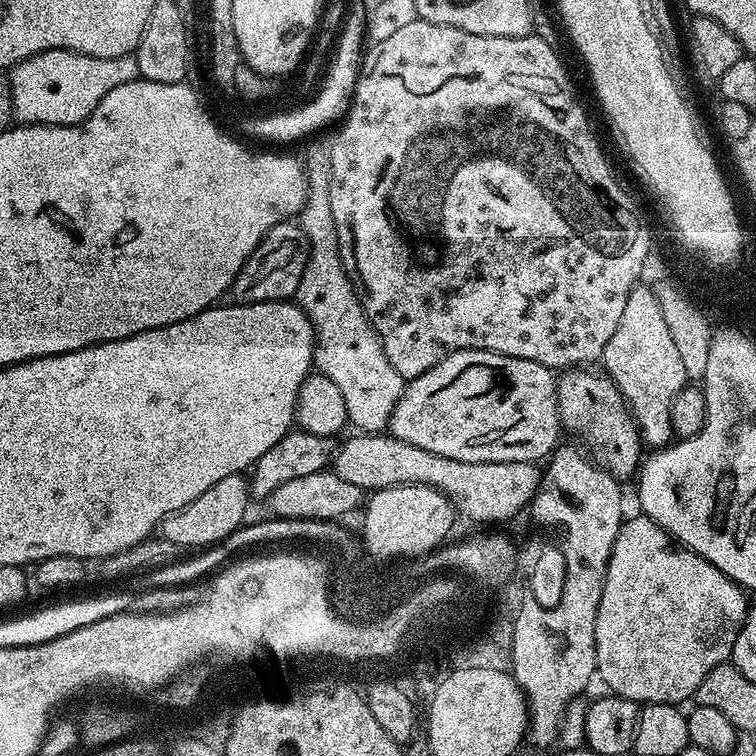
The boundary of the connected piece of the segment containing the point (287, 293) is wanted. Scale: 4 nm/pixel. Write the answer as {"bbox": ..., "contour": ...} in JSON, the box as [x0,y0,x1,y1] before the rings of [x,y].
{"bbox":[230,223,308,304],"contour":[[[299,223],[275,224],[262,238],[260,245],[246,258],[242,270],[236,275],[230,296],[237,304],[253,304],[267,300],[291,301],[302,281],[308,258],[308,240]]]}

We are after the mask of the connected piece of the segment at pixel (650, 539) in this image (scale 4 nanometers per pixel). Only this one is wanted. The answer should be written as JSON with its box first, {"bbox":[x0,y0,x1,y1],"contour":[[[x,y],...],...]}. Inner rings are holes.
{"bbox":[594,514,750,706],"contour":[[[643,514],[625,519],[618,530],[618,538],[614,538],[614,550],[610,550],[610,562],[606,566],[606,582],[602,586],[602,602],[598,602],[598,618],[594,622],[594,646],[596,647],[596,676],[605,684],[607,691],[614,696],[634,700],[643,706],[646,704],[683,705],[683,700],[691,701],[695,697],[698,686],[702,686],[702,678],[714,670],[714,666],[729,663],[732,659],[734,638],[738,638],[738,630],[746,618],[750,601],[747,600],[745,589],[736,584],[718,566],[706,562],[689,548],[677,546],[664,529],[657,526],[652,519]]]}

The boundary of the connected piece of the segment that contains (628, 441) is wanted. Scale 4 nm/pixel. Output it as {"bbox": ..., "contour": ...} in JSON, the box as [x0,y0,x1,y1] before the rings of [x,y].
{"bbox":[556,366,642,482],"contour":[[[577,366],[559,373],[556,382],[560,427],[565,433],[580,436],[583,451],[610,475],[621,482],[637,475],[642,463],[642,435],[628,403],[611,377],[603,371]]]}

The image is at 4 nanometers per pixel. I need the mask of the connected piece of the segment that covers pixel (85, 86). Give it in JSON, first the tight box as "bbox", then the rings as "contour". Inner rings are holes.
{"bbox":[10,48,139,124],"contour":[[[68,48],[39,52],[10,69],[12,114],[20,124],[83,124],[114,86],[122,86],[139,76],[138,62],[132,54],[94,58]]]}

